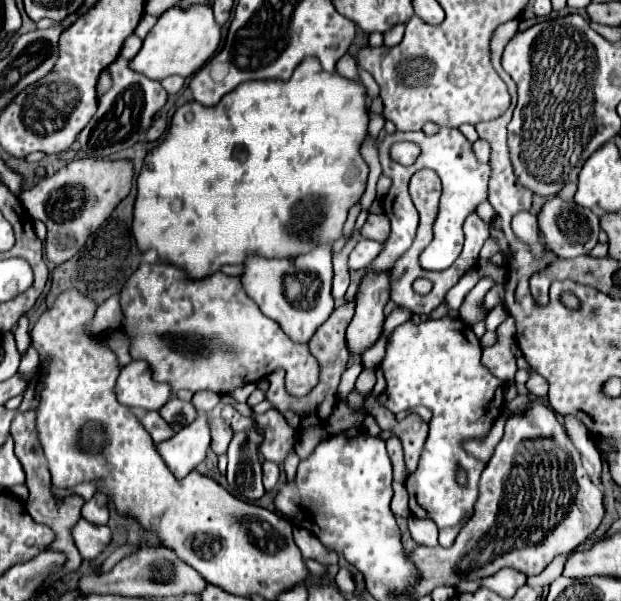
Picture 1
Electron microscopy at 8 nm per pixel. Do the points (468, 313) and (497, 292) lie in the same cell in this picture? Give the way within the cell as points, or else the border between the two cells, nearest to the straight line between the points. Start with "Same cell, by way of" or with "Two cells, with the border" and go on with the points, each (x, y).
Two cells, with the border (487, 312), (482, 309), (483, 298), (486, 296), (486, 293), (489, 292), (491, 288), (494, 288), (496, 285), (499, 284)

